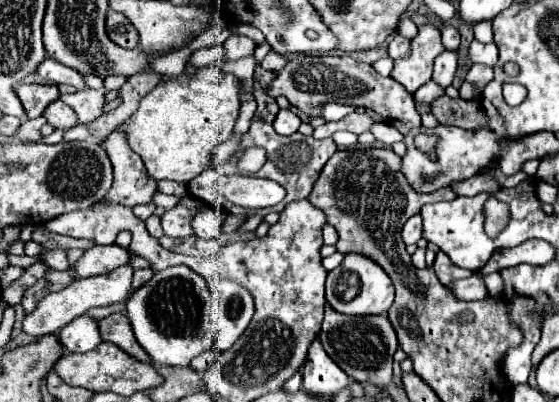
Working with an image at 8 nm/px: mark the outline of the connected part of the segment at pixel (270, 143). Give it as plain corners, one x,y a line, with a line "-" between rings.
260,119
252,121
250,131
242,137
242,151
248,149
248,147
252,147
252,145
258,145
258,147
264,147
266,149
266,163
254,175
266,177
266,179
272,179
272,181
278,181
286,189
284,201
280,205
276,205
272,211
282,211
290,201
306,199
308,193
312,191
312,185
318,179
324,163
336,151
336,143
332,139
320,139
318,141
318,139
306,137
302,133
294,133
290,137
284,137
284,135
278,135
270,123
260,121

